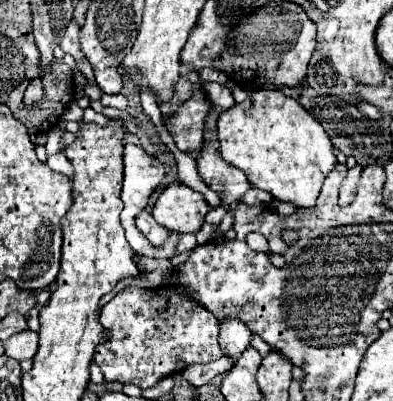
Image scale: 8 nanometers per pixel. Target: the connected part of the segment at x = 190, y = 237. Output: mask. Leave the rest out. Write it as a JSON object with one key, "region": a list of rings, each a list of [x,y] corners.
{"region":[[[182,234],[180,236],[177,248],[175,253],[172,257],[175,255],[178,255],[186,250],[192,250],[197,246],[196,236],[195,234]]]}

